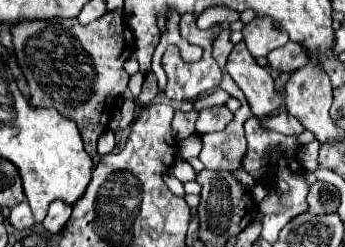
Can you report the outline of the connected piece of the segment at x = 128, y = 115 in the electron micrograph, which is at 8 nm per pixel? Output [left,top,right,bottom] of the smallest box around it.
[120,98,136,128]

